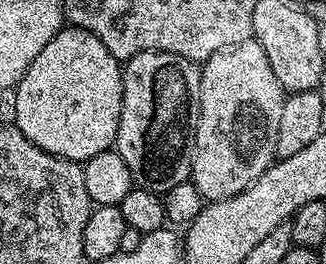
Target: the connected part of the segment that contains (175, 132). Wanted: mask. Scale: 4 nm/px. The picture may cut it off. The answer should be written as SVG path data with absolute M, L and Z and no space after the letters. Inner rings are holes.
M150 50L126 59L123 66L123 107L119 117L119 131L115 146L129 164L132 183L140 190L151 190L160 196L176 184L191 177L191 144L193 123L199 118L200 67L176 54Z

